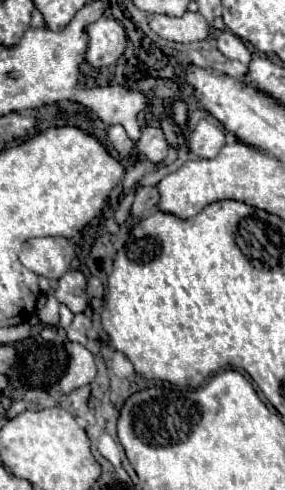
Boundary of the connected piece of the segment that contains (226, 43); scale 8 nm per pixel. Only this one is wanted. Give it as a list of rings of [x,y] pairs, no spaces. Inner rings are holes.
[[[222,31],[216,35],[216,47],[218,51],[228,57],[228,59],[236,59],[236,61],[242,61],[242,63],[250,63],[252,59],[252,53],[246,49],[246,45],[242,43],[240,37],[236,37],[234,33],[230,31]]]

